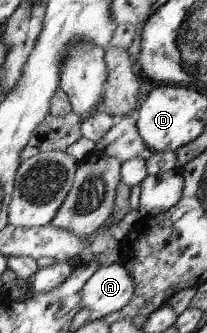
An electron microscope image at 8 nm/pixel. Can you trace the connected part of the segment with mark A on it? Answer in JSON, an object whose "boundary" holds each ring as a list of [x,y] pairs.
{"boundary":[[[122,261],[109,266],[101,266],[84,282],[80,290],[81,308],[87,309],[94,317],[116,313],[126,307],[134,293],[131,277],[122,267]]]}

